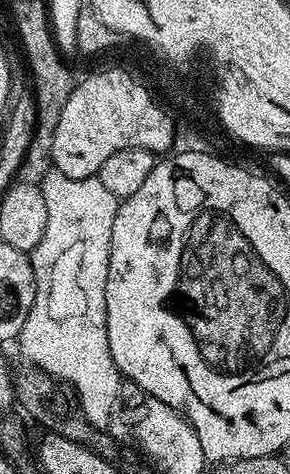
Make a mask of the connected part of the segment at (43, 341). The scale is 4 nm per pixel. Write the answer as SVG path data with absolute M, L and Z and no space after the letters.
M55 168L41 180L39 188L46 200L46 232L30 251L36 295L30 316L22 324L18 345L35 369L44 370L76 391L78 409L86 422L94 428L104 428L109 425L112 410L122 394L122 375L110 356L106 320L106 276L118 199L110 196L99 177L75 178Z

